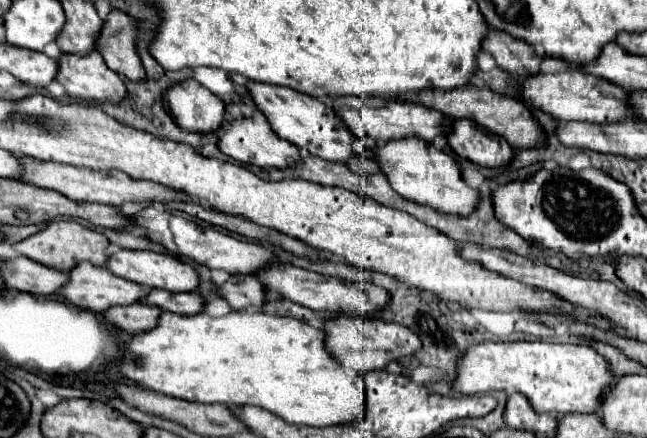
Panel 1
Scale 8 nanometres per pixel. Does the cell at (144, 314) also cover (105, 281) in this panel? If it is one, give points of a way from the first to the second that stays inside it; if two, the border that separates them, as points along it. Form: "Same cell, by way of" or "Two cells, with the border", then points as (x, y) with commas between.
Two cells, with the border (102, 315), (106, 311), (109, 311), (112, 307), (133, 305), (134, 303), (140, 302)

